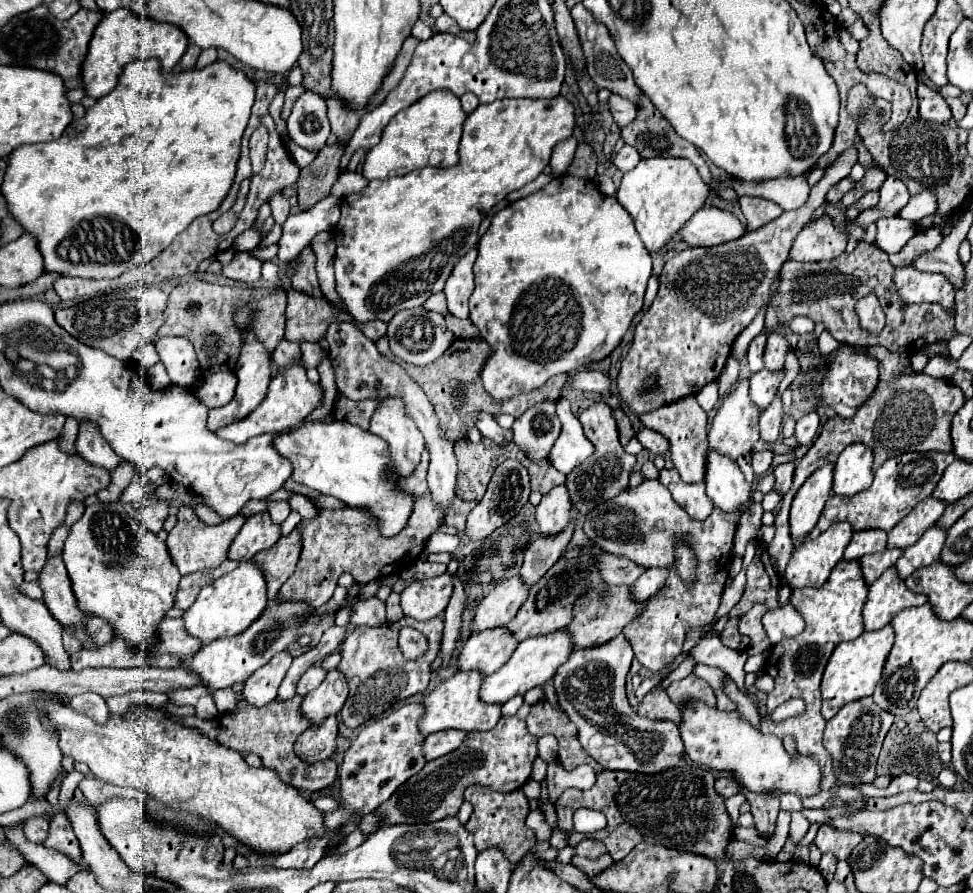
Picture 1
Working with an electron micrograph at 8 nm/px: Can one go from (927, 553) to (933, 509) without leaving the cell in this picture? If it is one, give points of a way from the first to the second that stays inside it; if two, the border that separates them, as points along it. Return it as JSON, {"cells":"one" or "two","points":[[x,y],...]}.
{"cells":"two","points":[[903,550],[906,547],[910,547],[910,545],[914,545],[932,525],[937,524]]}

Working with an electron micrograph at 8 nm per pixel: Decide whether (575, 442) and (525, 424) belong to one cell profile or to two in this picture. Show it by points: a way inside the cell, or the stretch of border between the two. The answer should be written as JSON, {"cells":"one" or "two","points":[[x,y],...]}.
{"cells":"two","points":[[549,462],[549,454],[551,453],[552,447],[554,446],[556,439],[560,436],[561,433],[561,423],[555,410],[555,404]]}

